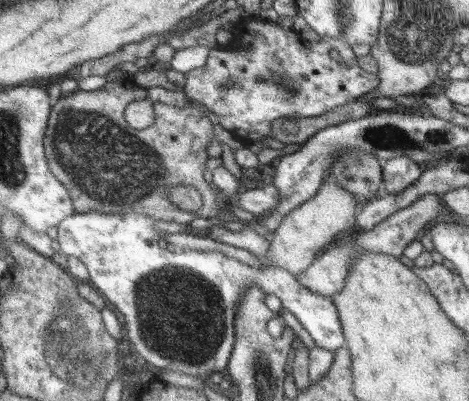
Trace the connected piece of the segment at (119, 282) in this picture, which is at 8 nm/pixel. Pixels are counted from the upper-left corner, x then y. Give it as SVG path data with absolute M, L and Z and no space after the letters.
M102 211L75 212L69 218L63 219L57 225L57 230L56 240L60 243L60 250L86 264L90 277L88 283L100 290L106 301L122 313L126 337L130 339L134 351L140 354L149 366L160 368L160 371L184 373L195 378L198 378L198 375L206 375L208 371L222 373L222 369L229 365L228 359L232 355L236 341L238 301L252 283L270 292L278 307L284 307L292 312L302 327L310 333L316 346L335 352L348 345L332 297L312 293L298 281L297 276L278 265L257 269L216 250L180 249L180 253L172 253L166 249L162 251L162 247L158 247L156 241L150 241L146 245L148 219L136 211L116 215Z

